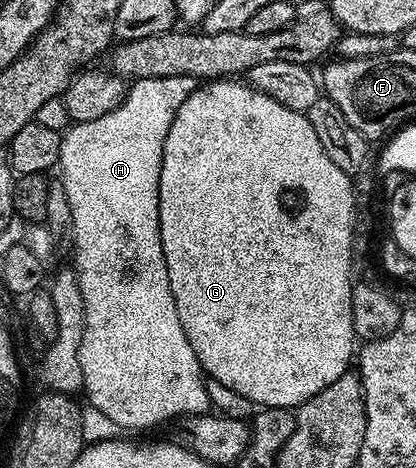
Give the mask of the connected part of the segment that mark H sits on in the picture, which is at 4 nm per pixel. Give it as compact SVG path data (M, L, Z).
M174 76L173 78L145 78L134 81L127 89L127 96L109 114L101 114L101 118L93 118L93 122L72 123L62 133L61 154L58 171L63 171L61 183L65 190L65 198L69 198L69 210L73 210L73 245L75 244L75 262L73 269L80 284L81 297L84 299L85 334L81 338L79 357L81 358L81 374L83 375L83 392L87 400L107 420L112 420L119 428L155 428L166 420L178 421L185 416L202 416L211 408L211 399L207 393L207 380L203 367L197 362L197 354L193 354L193 346L189 346L189 338L185 338L185 330L181 330L181 318L177 318L177 302L173 302L173 290L169 286L169 270L165 266L165 250L161 246L161 226L159 225L159 179L163 165L163 147L165 134L169 134L169 126L173 126L173 118L177 118L177 110L181 110L181 102L193 94L197 82L191 76Z

